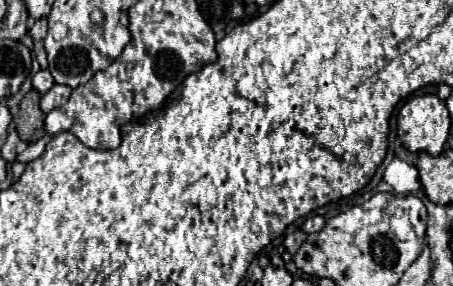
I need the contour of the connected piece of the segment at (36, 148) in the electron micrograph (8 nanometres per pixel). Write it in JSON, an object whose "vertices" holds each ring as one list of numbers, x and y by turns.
{"vertices":[[46,134,44,138,40,138,38,142,34,142,34,144,30,144,22,154,18,154,18,162,22,162,22,164,28,164,28,162,32,162,32,160,36,160,42,152,44,152,44,148,46,148,46,144,50,142,50,134]]}

